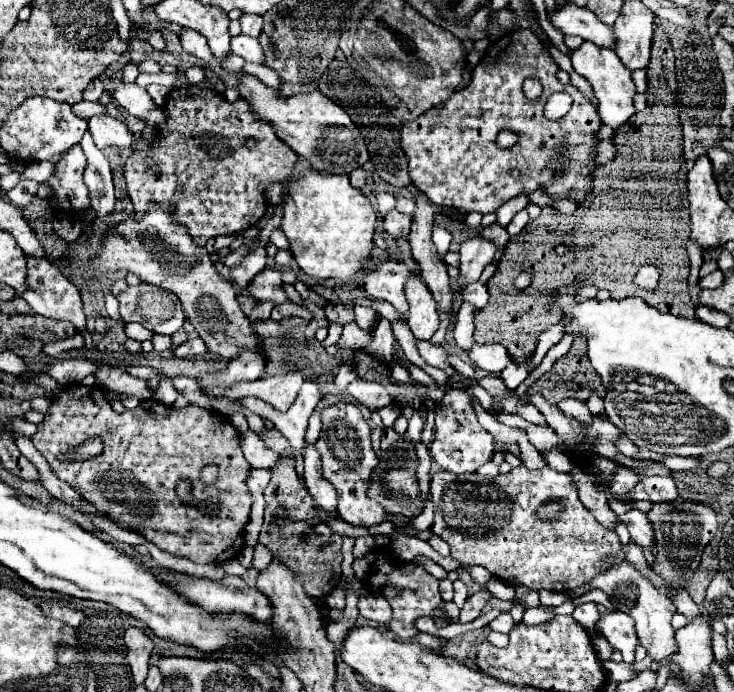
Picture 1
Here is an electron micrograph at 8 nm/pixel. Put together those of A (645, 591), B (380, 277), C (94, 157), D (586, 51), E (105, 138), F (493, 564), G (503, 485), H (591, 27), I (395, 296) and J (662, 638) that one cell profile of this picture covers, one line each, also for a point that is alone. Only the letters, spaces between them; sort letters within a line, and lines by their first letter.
A J
B I
C
D
E
F G
H

